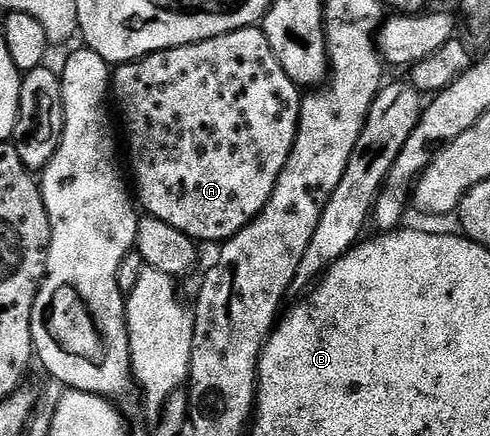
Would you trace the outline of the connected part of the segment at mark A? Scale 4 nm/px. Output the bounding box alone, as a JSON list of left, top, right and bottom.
[111,27,303,242]

